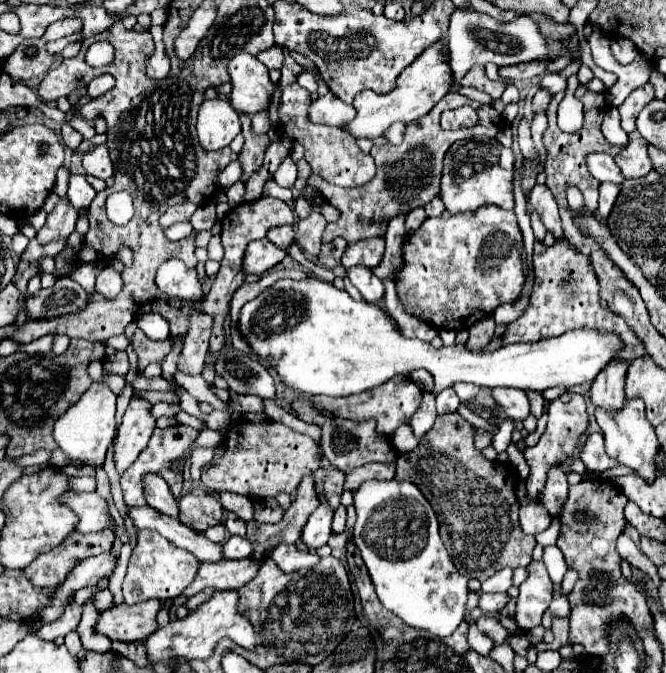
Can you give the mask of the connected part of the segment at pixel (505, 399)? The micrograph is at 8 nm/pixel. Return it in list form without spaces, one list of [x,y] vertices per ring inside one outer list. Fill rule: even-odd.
[[[493,388],[493,398],[505,410],[507,418],[523,422],[529,416],[529,400],[523,390],[515,388]]]

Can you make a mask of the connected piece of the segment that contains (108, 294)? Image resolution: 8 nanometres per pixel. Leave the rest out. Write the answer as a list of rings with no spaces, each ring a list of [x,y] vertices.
[[[103,268],[101,274],[97,276],[97,284],[95,284],[95,290],[107,298],[107,300],[113,300],[123,288],[123,280],[121,280],[121,274],[115,272],[113,268]]]

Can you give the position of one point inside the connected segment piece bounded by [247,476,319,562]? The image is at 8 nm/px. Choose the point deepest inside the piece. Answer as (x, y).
(263, 536)

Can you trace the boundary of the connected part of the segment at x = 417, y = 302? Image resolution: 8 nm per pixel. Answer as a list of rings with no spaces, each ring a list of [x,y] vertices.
[[[483,206],[471,216],[451,216],[449,212],[443,212],[441,216],[427,218],[415,232],[405,236],[401,246],[403,264],[395,278],[397,296],[411,316],[427,322],[429,326],[457,332],[467,330],[475,322],[491,316],[497,306],[513,302],[521,296],[525,282],[521,252],[523,238],[513,210]]]

